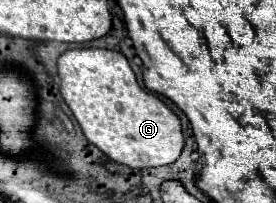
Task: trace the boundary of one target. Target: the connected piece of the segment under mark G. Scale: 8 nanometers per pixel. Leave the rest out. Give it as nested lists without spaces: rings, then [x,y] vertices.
[[[81,47],[65,51],[57,65],[65,103],[73,111],[85,137],[111,161],[133,169],[163,167],[177,161],[185,145],[181,121],[157,95],[139,87],[123,53]]]

